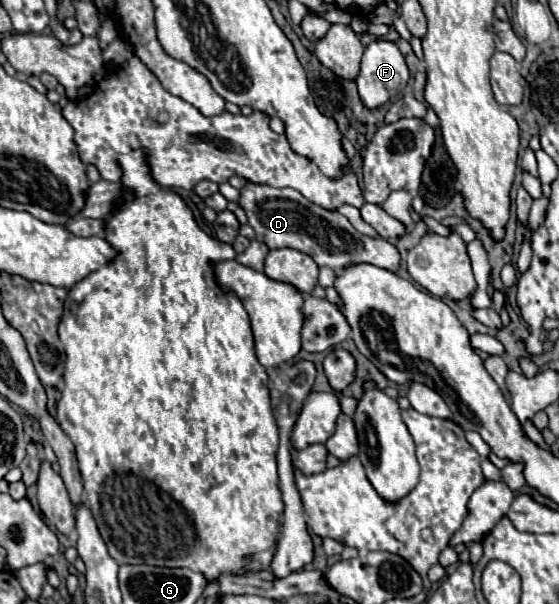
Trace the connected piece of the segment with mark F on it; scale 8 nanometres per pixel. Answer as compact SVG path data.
M377 38L375 42L371 42L363 52L361 72L355 82L359 86L359 96L361 96L363 104L371 110L385 104L393 94L399 94L409 82L409 70L407 70L407 62L405 62L401 50L397 48L397 44L383 40L383 38Z

